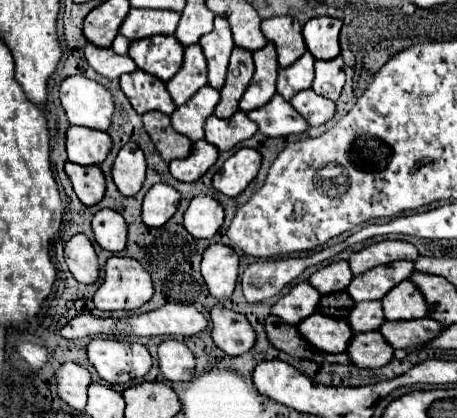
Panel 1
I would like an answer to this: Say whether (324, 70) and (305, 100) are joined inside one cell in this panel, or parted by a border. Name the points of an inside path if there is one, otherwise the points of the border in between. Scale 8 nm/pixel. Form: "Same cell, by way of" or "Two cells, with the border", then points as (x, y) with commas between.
Two cells, with the border (311, 88), (317, 95), (322, 95), (323, 97), (326, 97), (327, 99), (330, 99), (331, 101), (335, 102)

